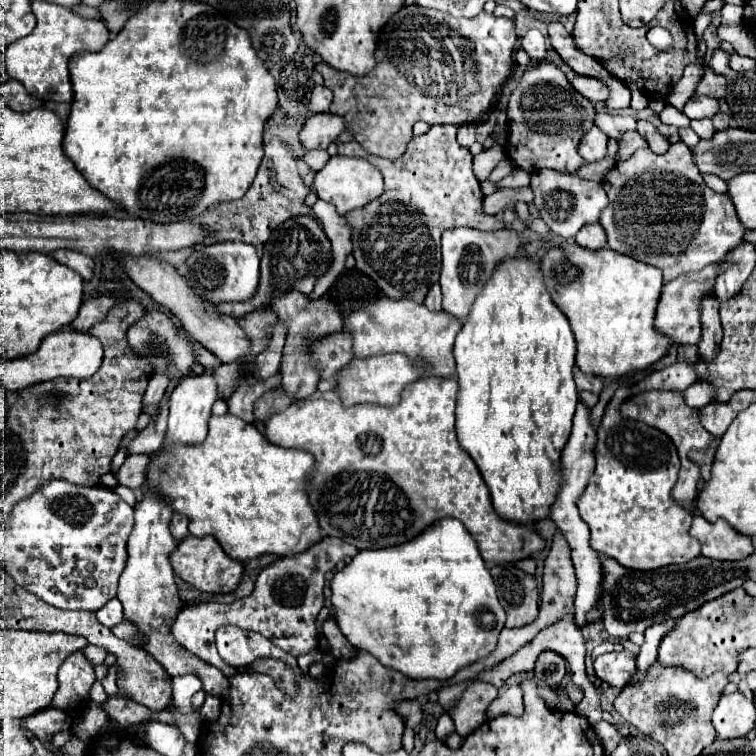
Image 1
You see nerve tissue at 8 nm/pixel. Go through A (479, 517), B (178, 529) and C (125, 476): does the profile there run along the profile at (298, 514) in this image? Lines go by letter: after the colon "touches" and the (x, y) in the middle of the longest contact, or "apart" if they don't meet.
A: touches (310, 478)
B: touches (187, 519)
C: touches (146, 471)

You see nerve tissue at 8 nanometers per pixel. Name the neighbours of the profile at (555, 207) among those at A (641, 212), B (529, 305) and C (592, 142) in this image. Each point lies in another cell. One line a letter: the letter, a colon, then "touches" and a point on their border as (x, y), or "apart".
A: touches (608, 201)
B: apart
C: apart

